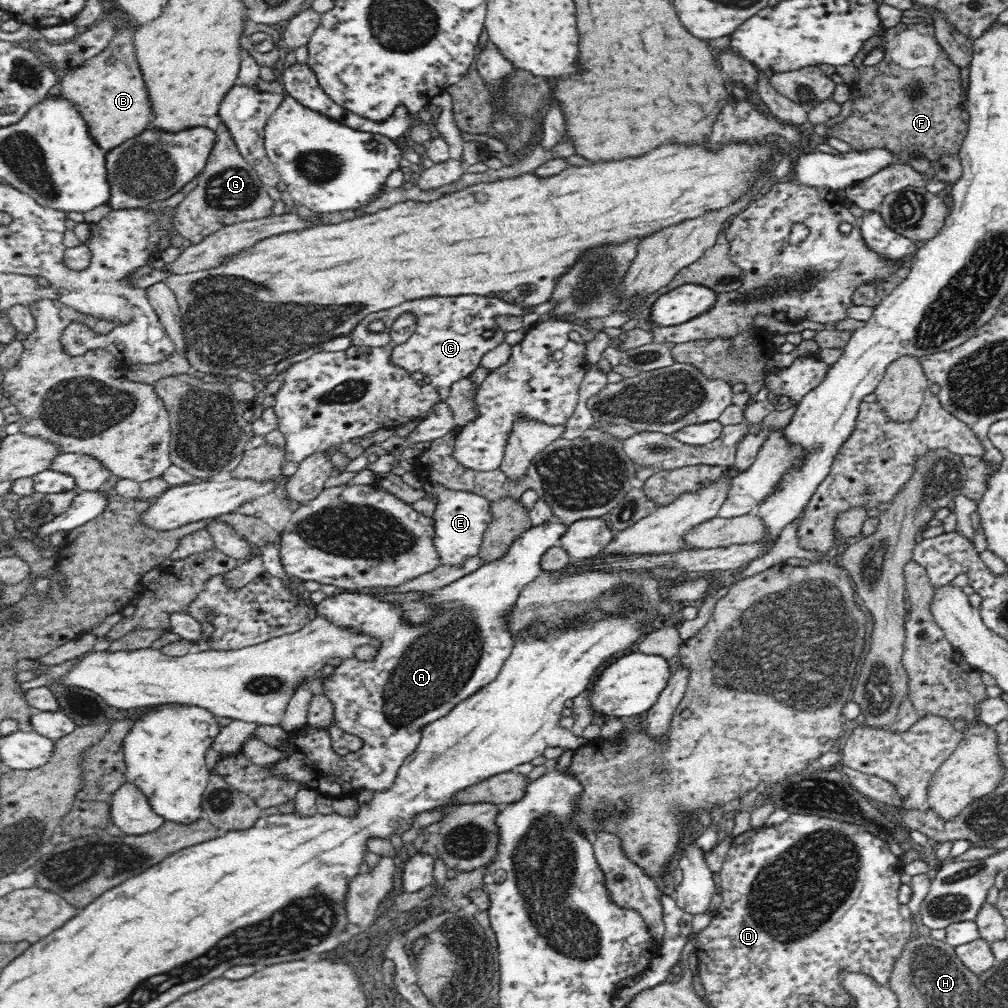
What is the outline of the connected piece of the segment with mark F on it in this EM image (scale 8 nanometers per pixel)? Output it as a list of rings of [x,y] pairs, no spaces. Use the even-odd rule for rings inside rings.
[[[929,22],[912,23],[912,26],[905,24],[904,26],[894,26],[892,30],[887,28],[887,53],[886,58],[874,66],[867,65],[868,54],[871,49],[878,47],[879,40],[877,38],[868,39],[866,44],[859,50],[857,56],[853,59],[855,67],[859,70],[859,80],[850,86],[850,94],[852,95],[852,111],[851,115],[842,122],[836,123],[828,128],[828,136],[839,138],[851,145],[854,151],[870,150],[870,149],[888,149],[897,152],[902,158],[902,162],[908,159],[918,159],[925,157],[930,161],[937,161],[943,156],[958,155],[960,147],[967,137],[969,127],[969,112],[967,109],[962,110],[958,107],[960,102],[966,105],[967,98],[962,95],[962,81],[960,81],[961,69],[954,65],[947,53],[944,53],[944,47],[936,38],[935,30]],[[898,34],[920,34],[922,38],[926,38],[928,42],[928,54],[930,54],[930,44],[932,44],[932,60],[938,66],[934,68],[932,65],[926,68],[918,68],[918,70],[904,70],[902,66],[898,66]]]

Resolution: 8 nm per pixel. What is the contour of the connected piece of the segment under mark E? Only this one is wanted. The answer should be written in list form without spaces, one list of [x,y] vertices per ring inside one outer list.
[[[423,482],[423,490],[432,496],[438,496],[433,517],[435,519],[436,547],[442,556],[443,564],[460,566],[464,558],[476,556],[481,547],[482,534],[488,528],[488,522],[492,520],[490,501],[483,496],[464,491],[455,491],[446,488],[443,484],[436,482],[430,484]]]

